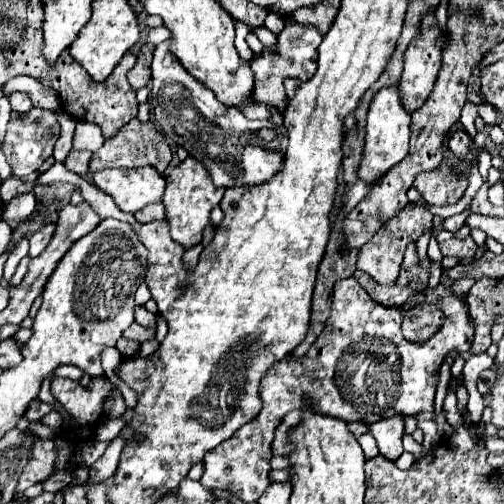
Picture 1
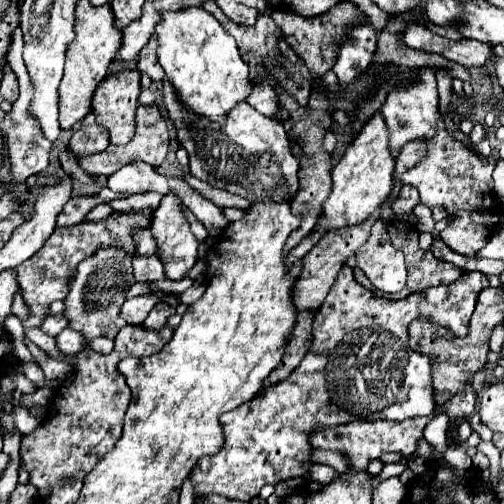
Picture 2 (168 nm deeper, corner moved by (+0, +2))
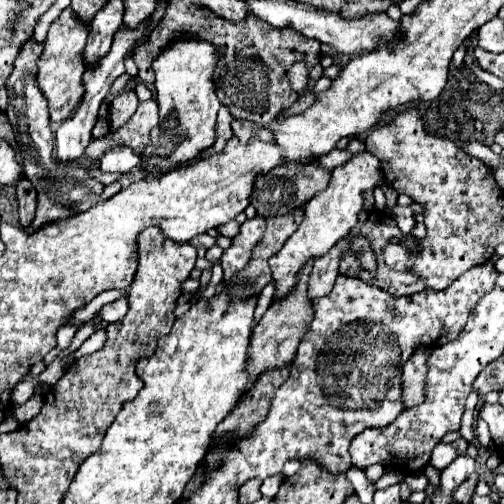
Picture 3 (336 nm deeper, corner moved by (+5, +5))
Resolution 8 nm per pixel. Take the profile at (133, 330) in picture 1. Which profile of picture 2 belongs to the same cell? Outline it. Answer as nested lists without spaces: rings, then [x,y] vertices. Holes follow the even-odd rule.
[[[163,307],[163,309],[153,309],[151,313],[149,313],[149,317],[145,319],[145,325],[149,327],[149,329],[161,329],[163,325],[167,325],[167,321],[169,321],[169,317],[175,313],[175,309],[171,309],[171,307]]]

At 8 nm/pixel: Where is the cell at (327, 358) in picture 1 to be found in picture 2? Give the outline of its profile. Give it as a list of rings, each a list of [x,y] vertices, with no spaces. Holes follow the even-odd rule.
[[[343,267],[325,299],[325,303],[321,305],[319,313],[315,315],[315,333],[313,333],[313,343],[311,343],[311,349],[307,351],[307,355],[303,357],[301,365],[287,377],[283,379],[281,383],[269,387],[263,395],[257,395],[255,399],[251,399],[249,403],[241,405],[239,409],[235,411],[229,411],[225,415],[221,415],[221,427],[223,427],[223,435],[225,435],[225,443],[221,447],[221,451],[217,455],[211,455],[211,457],[201,457],[197,467],[193,469],[191,473],[191,483],[193,483],[193,489],[195,489],[195,501],[205,497],[205,495],[223,495],[227,499],[235,499],[235,501],[251,501],[255,495],[259,495],[259,489],[267,483],[279,483],[279,481],[285,481],[285,479],[293,479],[293,477],[303,477],[307,475],[307,471],[311,469],[311,453],[313,453],[313,447],[307,443],[307,435],[311,435],[317,427],[331,427],[331,425],[341,425],[341,423],[353,423],[355,419],[365,419],[365,421],[373,421],[373,419],[387,419],[387,421],[405,421],[405,419],[411,419],[411,417],[419,417],[419,415],[431,415],[433,409],[435,409],[435,401],[433,401],[433,389],[431,389],[431,361],[427,355],[421,355],[417,351],[413,351],[407,341],[409,341],[409,325],[411,321],[423,317],[423,319],[429,319],[433,317],[437,321],[437,325],[441,325],[441,321],[445,317],[451,317],[451,327],[455,325],[457,327],[457,337],[465,337],[467,335],[467,327],[469,327],[469,319],[473,315],[473,309],[475,309],[475,303],[477,303],[477,295],[489,287],[489,281],[483,273],[479,271],[471,271],[471,273],[463,273],[455,283],[451,285],[439,285],[439,287],[431,287],[431,289],[425,289],[425,291],[419,291],[419,293],[413,293],[401,301],[391,301],[391,299],[383,299],[383,297],[377,297],[373,295],[373,291],[365,289],[361,283],[355,281],[353,277],[353,271],[351,267]]]

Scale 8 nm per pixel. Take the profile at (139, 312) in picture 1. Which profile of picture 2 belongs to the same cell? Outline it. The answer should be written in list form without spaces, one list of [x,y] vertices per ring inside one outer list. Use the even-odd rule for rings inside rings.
[[[155,292],[149,295],[141,295],[125,301],[121,307],[121,317],[131,323],[131,325],[139,325],[149,315],[151,309],[159,302],[165,302],[173,307],[180,304],[179,299],[172,293]]]

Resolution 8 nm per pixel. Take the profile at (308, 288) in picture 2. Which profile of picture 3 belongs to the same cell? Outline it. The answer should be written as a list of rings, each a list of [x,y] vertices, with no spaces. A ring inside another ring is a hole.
[[[308,260],[298,274],[296,286],[292,288],[292,292],[288,292],[288,296],[278,298],[276,302],[270,304],[270,308],[266,310],[266,314],[260,318],[260,322],[256,324],[254,332],[252,332],[252,364],[248,364],[248,388],[252,388],[252,382],[256,380],[256,376],[268,368],[280,368],[280,364],[288,364],[294,360],[296,356],[296,348],[302,340],[302,336],[308,332],[310,322],[314,320],[314,308],[312,308],[312,300],[308,298],[308,278],[312,272],[316,260]]]

